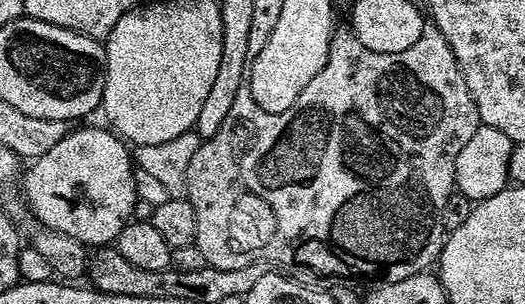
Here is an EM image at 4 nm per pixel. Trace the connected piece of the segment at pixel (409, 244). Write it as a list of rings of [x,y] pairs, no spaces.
[[[426,24],[420,40],[402,52],[381,54],[368,48],[358,50],[358,62],[325,66],[313,80],[307,93],[302,94],[300,104],[308,106],[306,116],[310,116],[310,124],[318,126],[308,128],[308,132],[302,132],[304,128],[300,128],[298,138],[280,138],[280,128],[276,120],[258,108],[250,94],[249,85],[243,84],[236,92],[232,108],[228,108],[228,116],[224,116],[224,124],[220,124],[214,135],[201,143],[188,163],[185,198],[192,204],[192,212],[196,212],[196,236],[193,246],[200,250],[205,265],[225,270],[244,268],[244,264],[253,262],[269,262],[286,272],[294,272],[290,270],[307,266],[310,270],[318,269],[322,274],[338,274],[334,276],[345,276],[350,280],[367,278],[367,283],[370,284],[396,284],[396,280],[404,280],[413,274],[429,271],[442,253],[444,206],[448,203],[450,194],[456,190],[456,155],[459,154],[460,148],[464,148],[464,144],[468,144],[468,140],[472,140],[476,128],[480,125],[478,109],[468,92],[468,84],[464,84],[464,76],[456,64],[456,56],[448,40],[444,40],[440,28]]]

